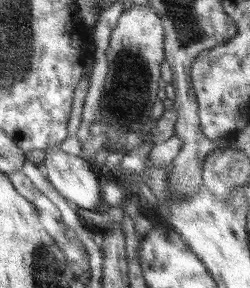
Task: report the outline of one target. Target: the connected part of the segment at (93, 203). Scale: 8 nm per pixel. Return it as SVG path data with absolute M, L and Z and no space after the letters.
M60 144L46 147L46 162L42 167L44 168L44 175L48 181L56 188L58 193L62 195L71 205L79 206L83 209L88 209L93 212L103 212L106 206L103 201L103 192L98 184L98 177L92 172L93 164L76 155L69 155L60 149Z

